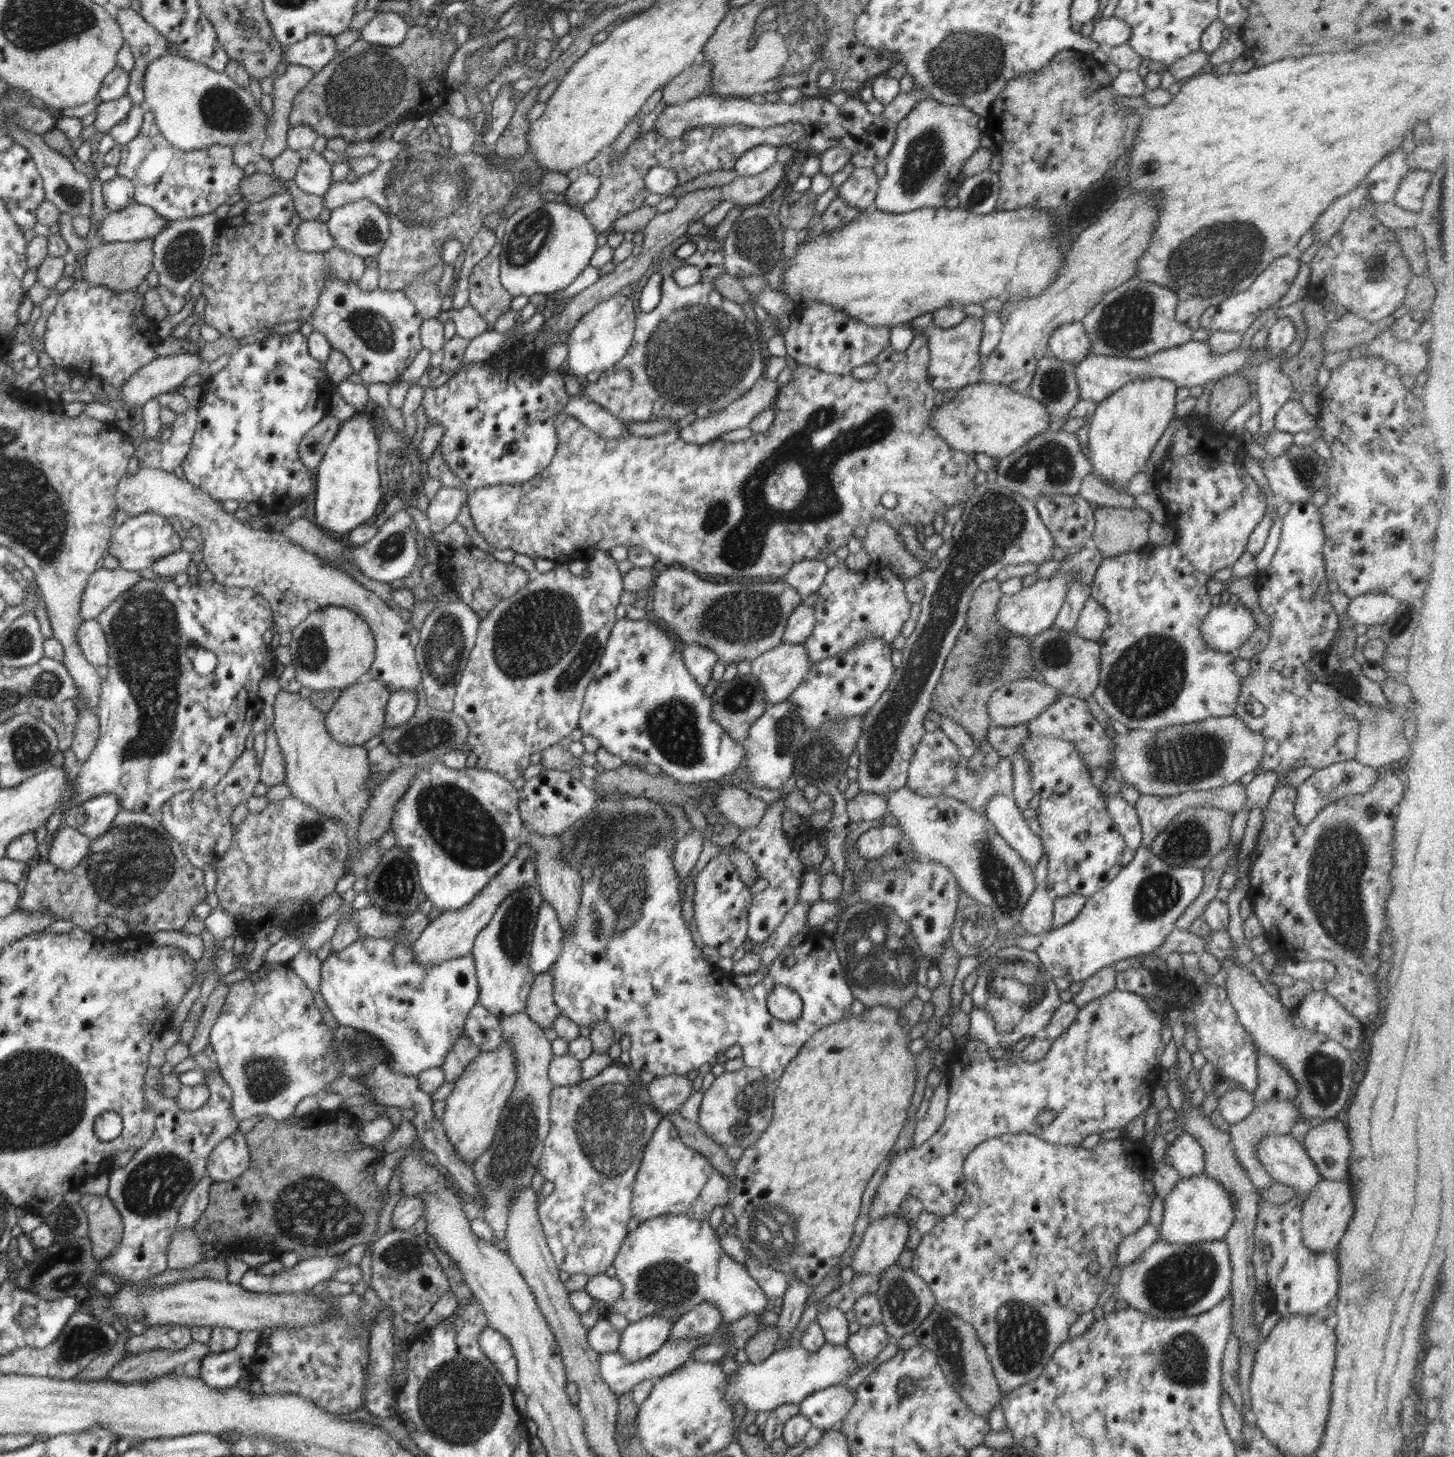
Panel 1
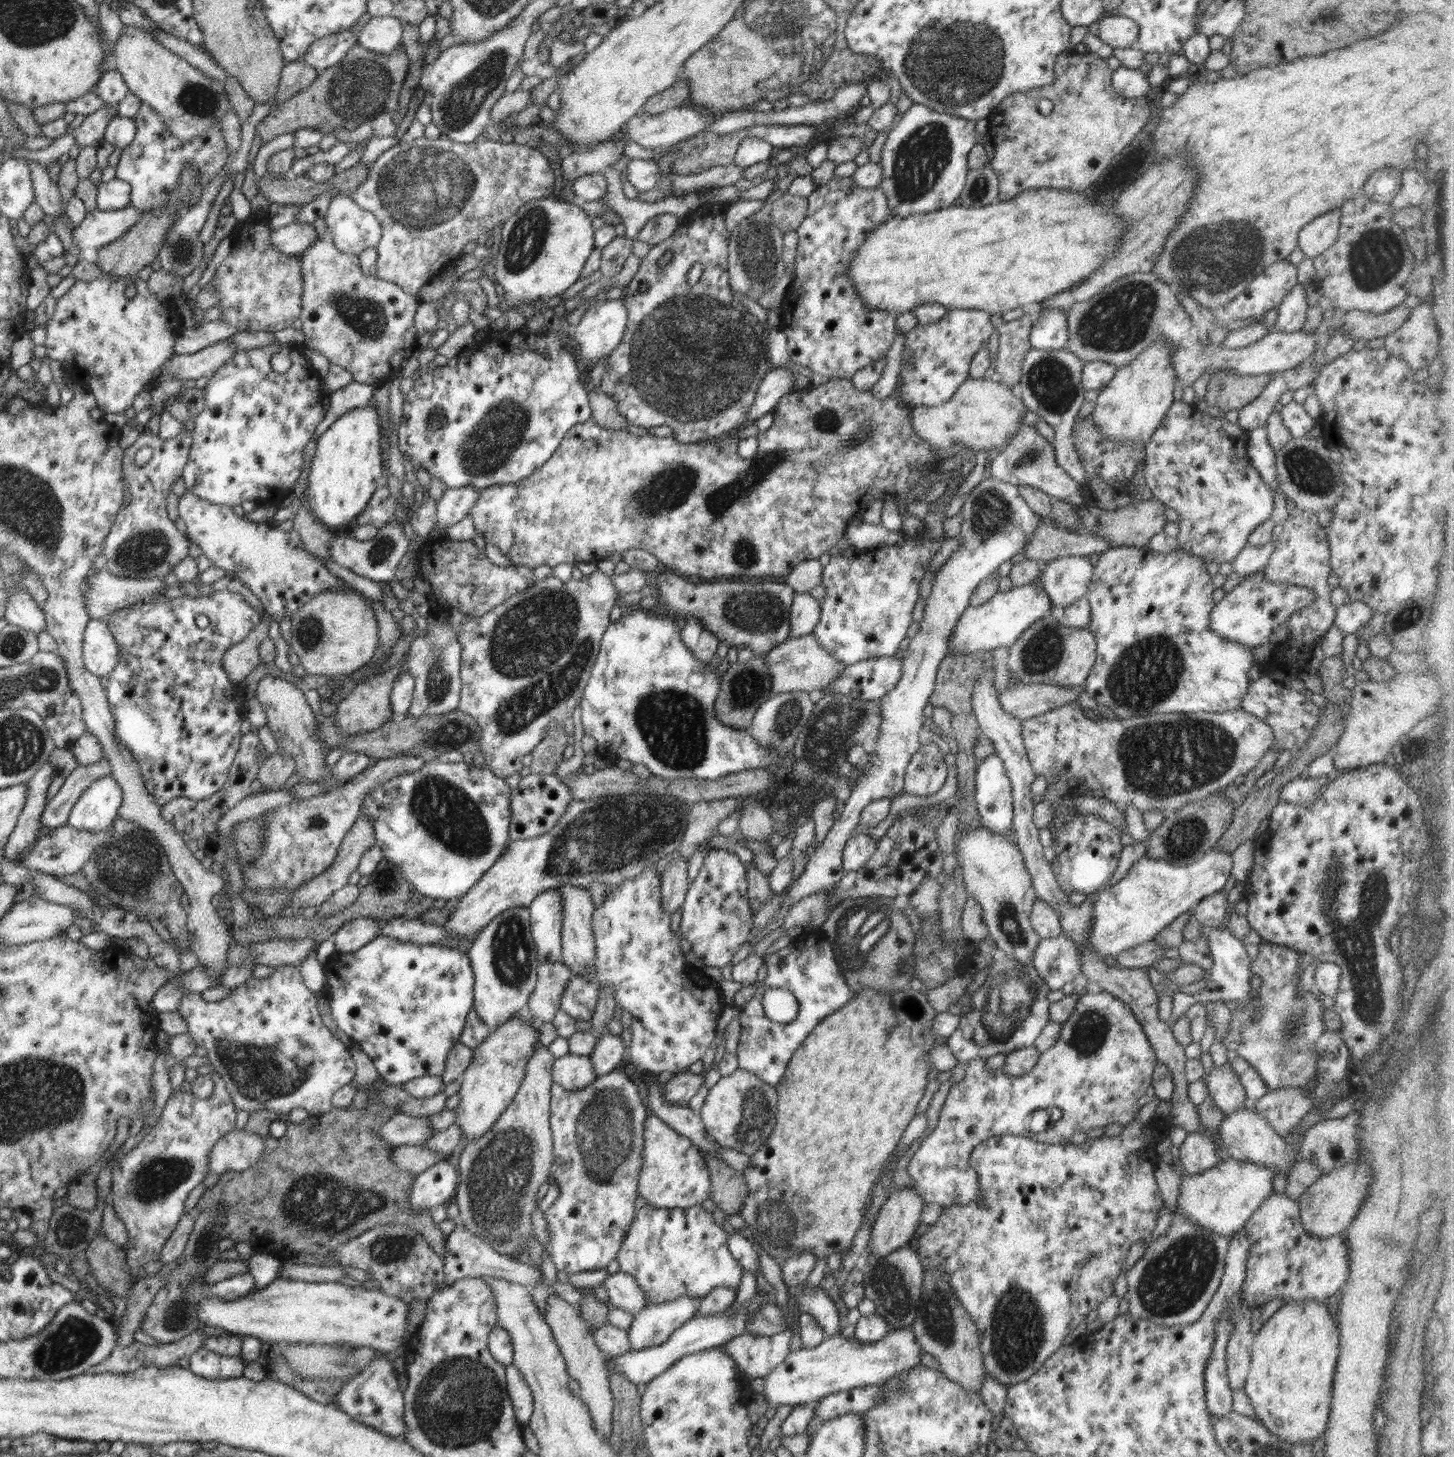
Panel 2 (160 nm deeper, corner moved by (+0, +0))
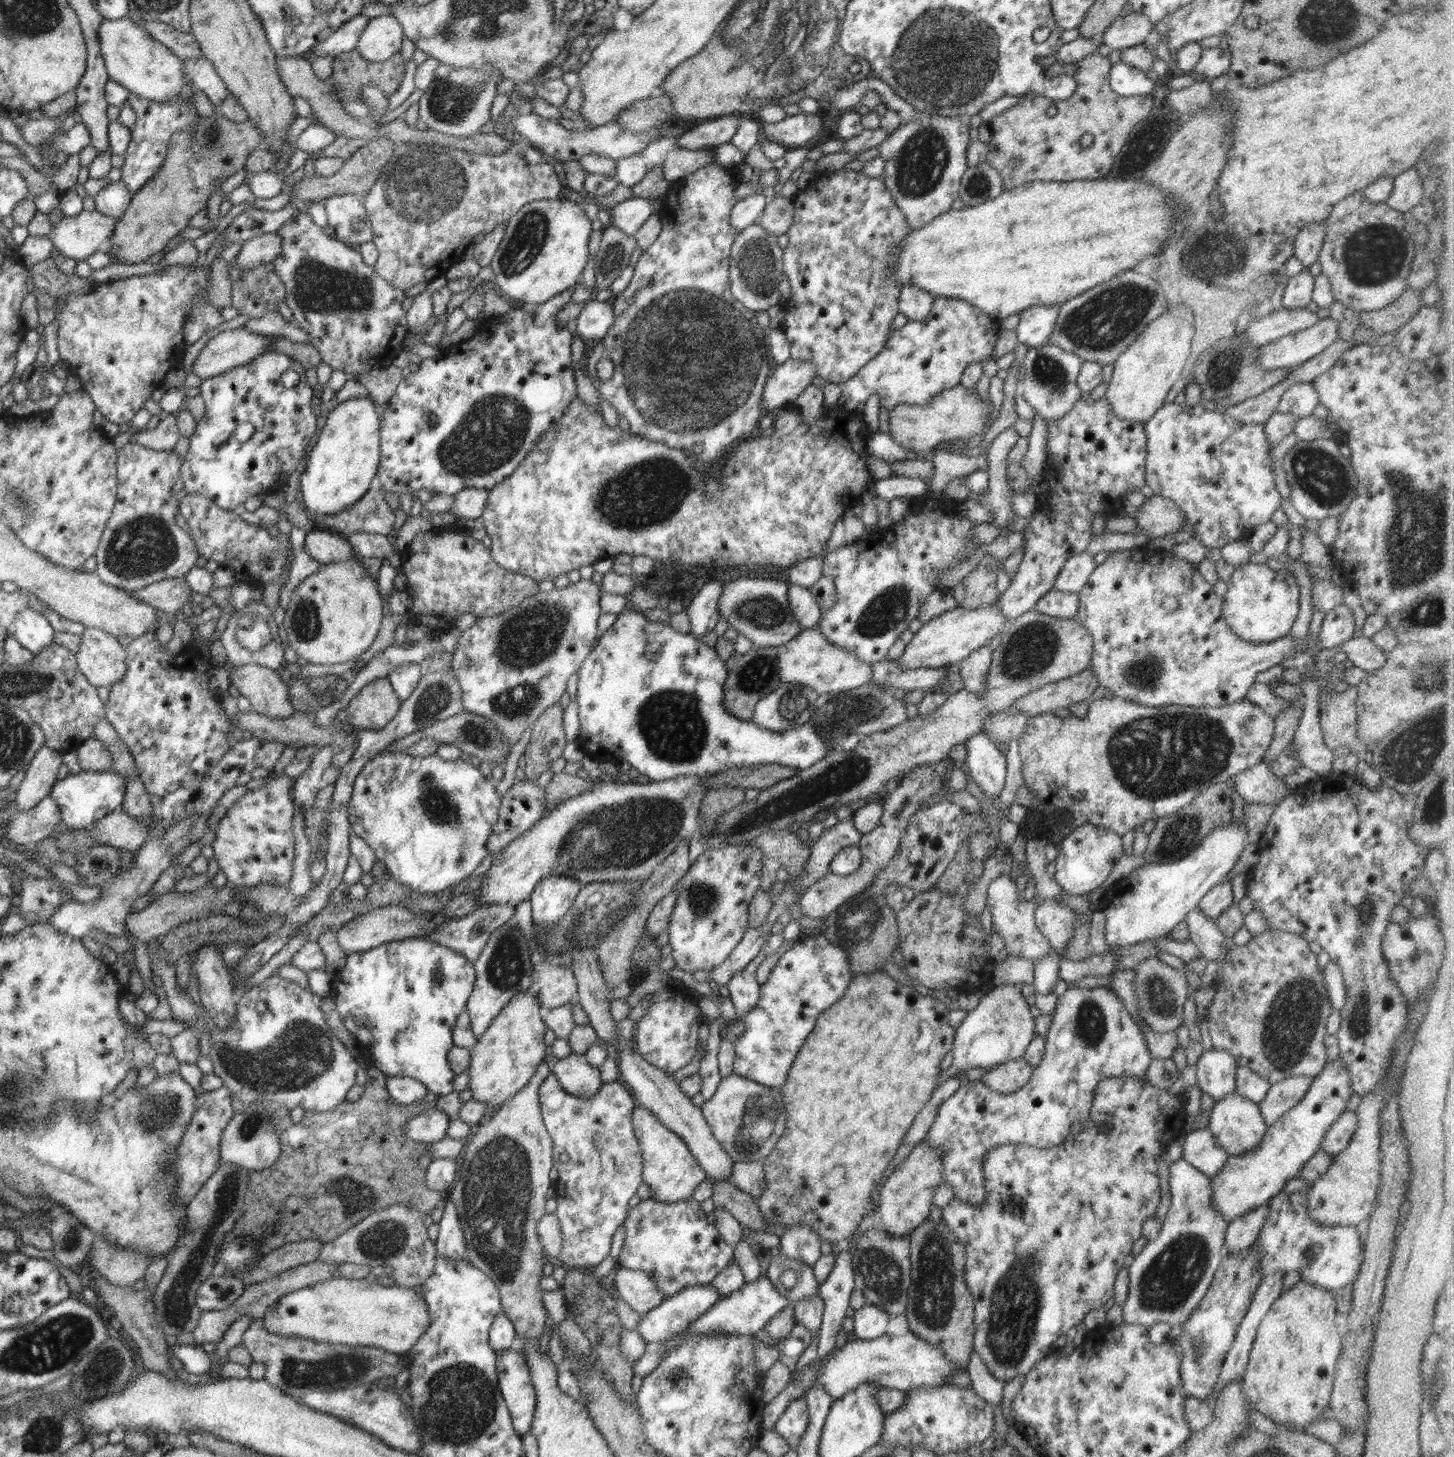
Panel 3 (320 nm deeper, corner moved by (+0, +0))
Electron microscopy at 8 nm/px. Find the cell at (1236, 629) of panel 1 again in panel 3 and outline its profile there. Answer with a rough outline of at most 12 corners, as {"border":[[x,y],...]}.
{"border":[[1262,563],[1235,570],[1221,614],[1245,641],[1289,634],[1300,589]]}

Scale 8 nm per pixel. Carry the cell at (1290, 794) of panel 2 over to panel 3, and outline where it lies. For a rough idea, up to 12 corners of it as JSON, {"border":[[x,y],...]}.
{"border":[[1264,760],[1235,774],[1245,802],[1269,805],[1295,789]]}

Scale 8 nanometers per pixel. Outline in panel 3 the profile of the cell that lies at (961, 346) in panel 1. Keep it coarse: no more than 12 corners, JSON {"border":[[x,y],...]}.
{"border":[[934,297],[841,383],[840,407],[928,404],[992,356],[999,321]]}

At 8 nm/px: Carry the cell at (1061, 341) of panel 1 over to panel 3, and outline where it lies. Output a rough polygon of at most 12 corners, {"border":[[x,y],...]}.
{"border":[[1060,306],[1019,312],[1017,341],[1049,345]]}

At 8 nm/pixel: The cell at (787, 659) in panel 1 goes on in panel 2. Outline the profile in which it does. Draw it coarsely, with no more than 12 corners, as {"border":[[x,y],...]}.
{"border":[[812,633],[764,658],[774,694],[814,695],[846,666]]}

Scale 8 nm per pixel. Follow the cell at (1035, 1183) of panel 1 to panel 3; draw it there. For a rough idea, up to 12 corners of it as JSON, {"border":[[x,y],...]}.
{"border":[[1106,1078],[1110,1129],[984,1155],[973,1350],[1028,1374],[1160,1204],[1166,1090]]}

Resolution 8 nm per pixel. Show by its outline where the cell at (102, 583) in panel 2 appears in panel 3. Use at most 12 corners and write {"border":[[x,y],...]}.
{"border":[[182,577],[128,594],[169,617],[192,600]]}

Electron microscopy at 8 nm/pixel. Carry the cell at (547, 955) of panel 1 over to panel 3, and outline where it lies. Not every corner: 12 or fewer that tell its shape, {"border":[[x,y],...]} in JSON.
{"border":[[566,875],[541,878],[530,895],[532,918],[551,929],[582,884]]}

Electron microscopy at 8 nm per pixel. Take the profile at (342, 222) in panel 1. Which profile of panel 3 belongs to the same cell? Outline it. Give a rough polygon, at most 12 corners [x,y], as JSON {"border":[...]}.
{"border":[[362,199],[324,201],[328,225],[344,244],[370,242]]}

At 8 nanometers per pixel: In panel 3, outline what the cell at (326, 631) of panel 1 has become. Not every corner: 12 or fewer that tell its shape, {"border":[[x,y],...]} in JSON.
{"border":[[359,562],[300,582],[283,626],[296,654],[342,664],[382,623]]}

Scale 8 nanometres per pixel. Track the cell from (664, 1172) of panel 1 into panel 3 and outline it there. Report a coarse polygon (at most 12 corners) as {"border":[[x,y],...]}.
{"border":[[638,1103],[631,1123],[654,1199],[692,1197],[707,1176],[685,1142]]}

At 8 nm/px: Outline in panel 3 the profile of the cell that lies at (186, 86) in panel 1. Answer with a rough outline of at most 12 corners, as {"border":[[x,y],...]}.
{"border":[[128,16],[104,19],[108,77],[130,93],[195,106],[183,62]]}

